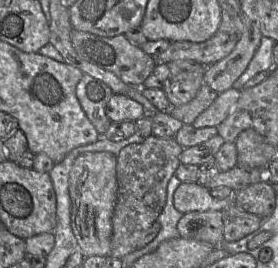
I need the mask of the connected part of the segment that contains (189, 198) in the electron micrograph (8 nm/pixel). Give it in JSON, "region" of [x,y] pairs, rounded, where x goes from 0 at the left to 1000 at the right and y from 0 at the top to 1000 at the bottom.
{"region":[[[651,683],[622,731],[626,769],[651,795],[694,787],[802,787],[838,761],[838,731],[784,743],[755,724],[755,705],[716,683]]]}

